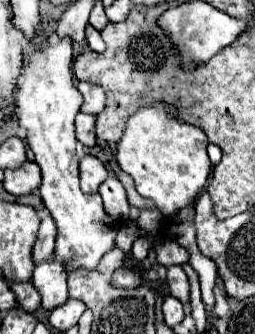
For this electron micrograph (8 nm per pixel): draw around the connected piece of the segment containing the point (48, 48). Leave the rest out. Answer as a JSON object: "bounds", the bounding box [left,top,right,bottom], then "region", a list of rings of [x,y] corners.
{"bounds":[17,39,121,311],"region":[[[57,39],[57,45],[41,45],[35,49],[23,67],[17,99],[19,125],[27,129],[27,143],[35,153],[35,163],[41,169],[43,181],[39,185],[41,201],[49,209],[57,225],[57,247],[53,261],[35,267],[31,283],[41,293],[41,307],[51,311],[63,305],[67,295],[67,265],[95,269],[99,259],[115,247],[115,235],[121,227],[113,221],[101,203],[99,195],[85,195],[79,189],[79,159],[75,155],[75,115],[83,105],[83,97],[73,81],[73,43]]]}

